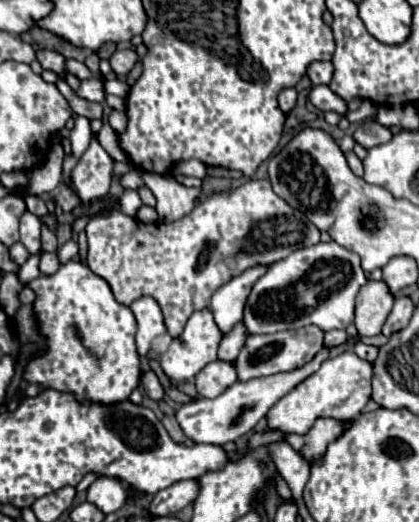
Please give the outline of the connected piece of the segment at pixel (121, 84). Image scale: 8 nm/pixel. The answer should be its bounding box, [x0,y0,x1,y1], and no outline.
[104,78,128,96]

